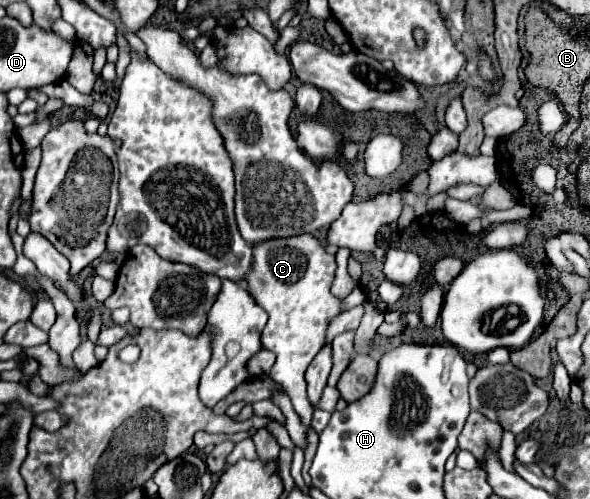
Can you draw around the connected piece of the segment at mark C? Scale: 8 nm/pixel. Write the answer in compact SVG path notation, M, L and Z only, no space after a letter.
M311 234L263 242L261 246L253 246L253 256L255 264L245 282L255 302L269 314L269 322L261 334L263 346L277 356L269 376L285 388L301 422L311 426L313 406L307 398L305 370L311 358L325 346L331 320L343 312L341 300L331 294L335 256L327 254Z

